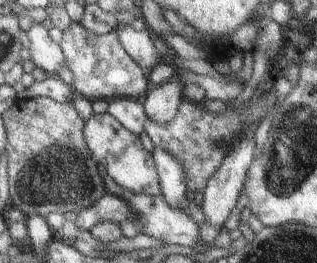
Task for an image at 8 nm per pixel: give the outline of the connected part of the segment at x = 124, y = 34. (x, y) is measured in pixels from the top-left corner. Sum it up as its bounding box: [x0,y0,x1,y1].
[114,23,166,75]

